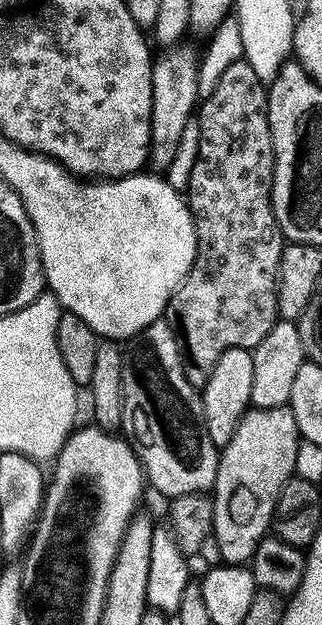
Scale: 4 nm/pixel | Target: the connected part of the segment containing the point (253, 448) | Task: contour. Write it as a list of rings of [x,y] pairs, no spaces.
[[[286,405],[260,410],[248,409],[233,432],[233,440],[229,440],[229,444],[222,447],[213,487],[211,529],[217,540],[217,547],[221,550],[224,563],[250,563],[253,552],[257,552],[257,544],[261,544],[261,540],[268,537],[273,526],[272,518],[275,515],[278,497],[295,474],[300,441],[301,435],[297,428],[297,420],[293,416],[290,405]]]

